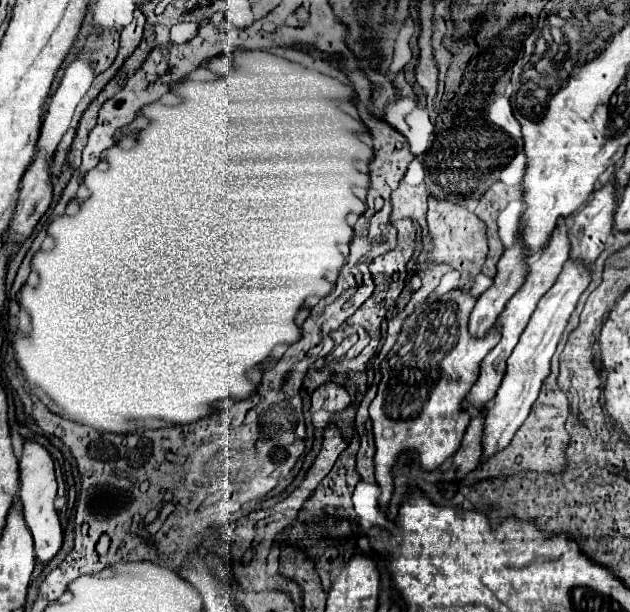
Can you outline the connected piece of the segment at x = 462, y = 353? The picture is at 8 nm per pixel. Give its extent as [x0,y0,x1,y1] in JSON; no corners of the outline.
[370,290,500,508]

